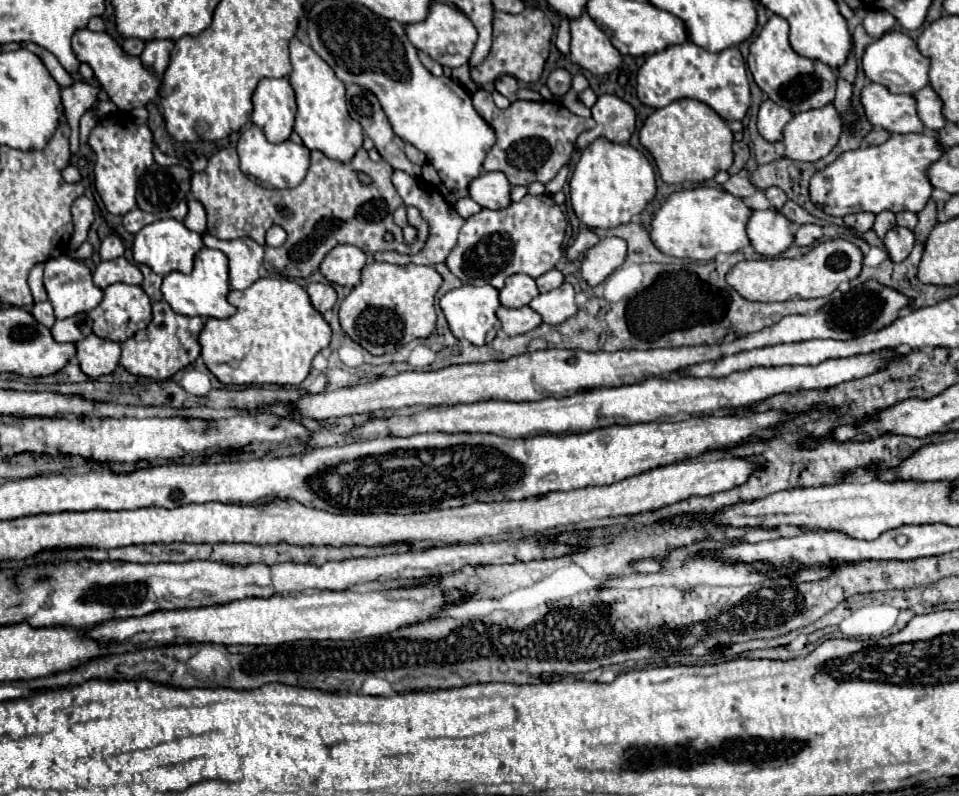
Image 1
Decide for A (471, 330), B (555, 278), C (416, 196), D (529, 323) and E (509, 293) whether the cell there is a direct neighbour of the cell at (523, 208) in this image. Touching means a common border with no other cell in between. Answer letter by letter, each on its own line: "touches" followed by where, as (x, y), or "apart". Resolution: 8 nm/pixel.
A: touches (482, 285)
B: touches (544, 273)
C: touches (456, 241)
D: apart
E: touches (515, 274)

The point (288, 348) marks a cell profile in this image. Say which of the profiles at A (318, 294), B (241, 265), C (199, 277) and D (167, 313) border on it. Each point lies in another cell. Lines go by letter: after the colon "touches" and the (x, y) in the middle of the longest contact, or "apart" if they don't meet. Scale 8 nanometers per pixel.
A: touches (311, 302)
B: touches (246, 287)
C: touches (229, 303)
D: touches (199, 336)

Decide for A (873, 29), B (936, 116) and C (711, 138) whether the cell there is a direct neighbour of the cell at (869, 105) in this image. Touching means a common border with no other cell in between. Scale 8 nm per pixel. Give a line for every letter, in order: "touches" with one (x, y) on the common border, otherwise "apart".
A: apart
B: touches (917, 113)
C: apart

